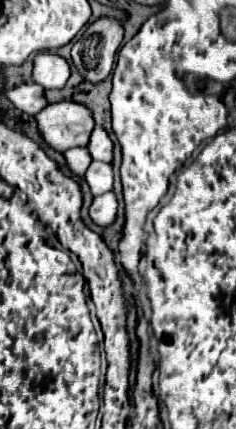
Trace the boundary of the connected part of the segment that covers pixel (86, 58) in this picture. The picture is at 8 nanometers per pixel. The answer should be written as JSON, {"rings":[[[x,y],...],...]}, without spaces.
{"rings":[[[100,18],[90,24],[72,46],[74,68],[90,82],[108,78],[114,66],[116,50],[122,42],[124,30],[118,20]]]}

